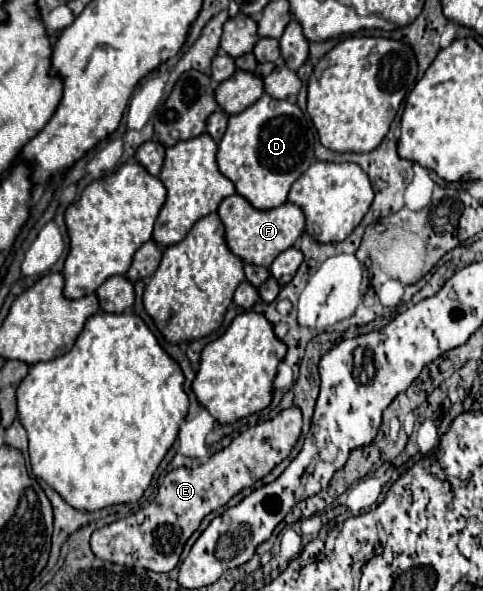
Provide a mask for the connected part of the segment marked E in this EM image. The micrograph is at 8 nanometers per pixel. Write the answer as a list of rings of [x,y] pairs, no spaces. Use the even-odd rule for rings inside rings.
[[[290,407],[290,409],[280,411],[276,417],[242,431],[226,449],[214,453],[204,465],[200,465],[196,469],[178,467],[178,469],[166,473],[166,477],[164,477],[164,481],[162,481],[162,485],[158,489],[158,495],[154,497],[154,501],[148,507],[144,507],[144,509],[136,511],[134,515],[124,517],[124,519],[116,521],[116,523],[110,523],[110,525],[106,525],[106,527],[102,527],[102,529],[92,533],[92,539],[90,539],[92,553],[98,559],[112,561],[112,563],[118,563],[118,565],[144,567],[144,569],[158,571],[158,573],[172,571],[176,567],[178,559],[180,559],[184,543],[198,529],[200,521],[208,513],[212,513],[214,509],[226,505],[238,491],[242,491],[246,487],[252,487],[254,481],[258,481],[264,475],[268,475],[282,459],[286,459],[288,453],[292,451],[292,447],[296,445],[296,441],[300,437],[300,431],[302,431],[302,413],[300,413],[298,407]]]

